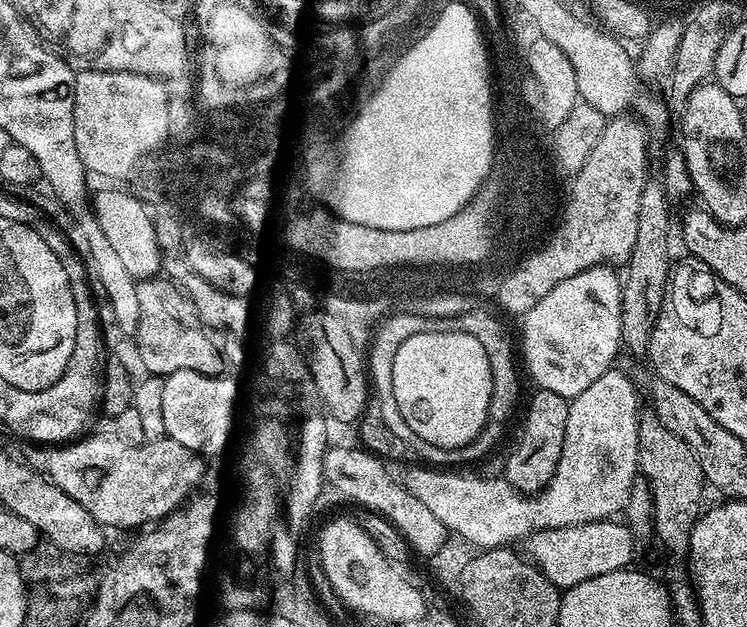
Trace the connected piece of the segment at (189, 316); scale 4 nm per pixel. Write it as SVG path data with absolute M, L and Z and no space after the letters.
M153 278L139 281L136 293L138 326L134 343L145 373L165 377L178 370L194 370L198 374L218 376L225 371L224 358L216 347L215 339L200 323L198 314L187 296L171 280Z

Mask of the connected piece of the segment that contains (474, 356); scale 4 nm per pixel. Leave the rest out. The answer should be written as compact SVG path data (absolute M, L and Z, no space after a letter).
M429 330L406 338L398 354L390 357L394 402L406 418L406 426L430 446L467 449L489 423L492 375L486 346L465 332Z

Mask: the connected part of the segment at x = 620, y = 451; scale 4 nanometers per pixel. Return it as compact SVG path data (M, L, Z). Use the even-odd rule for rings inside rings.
M616 371L604 372L602 378L590 382L590 386L582 390L582 394L571 397L560 461L554 478L541 492L525 494L503 478L483 480L480 476L459 476L456 472L440 472L444 470L437 470L432 466L410 469L402 476L402 482L413 494L418 494L418 498L426 498L426 506L430 506L438 522L442 522L449 533L456 535L457 532L466 543L473 544L476 550L512 546L515 545L515 540L523 542L536 532L549 532L551 528L607 520L623 513L630 498L632 484L638 478L640 416L636 412L636 388L632 385L631 378Z

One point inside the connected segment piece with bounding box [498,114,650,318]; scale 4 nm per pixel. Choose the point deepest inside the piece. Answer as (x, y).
(597, 227)

